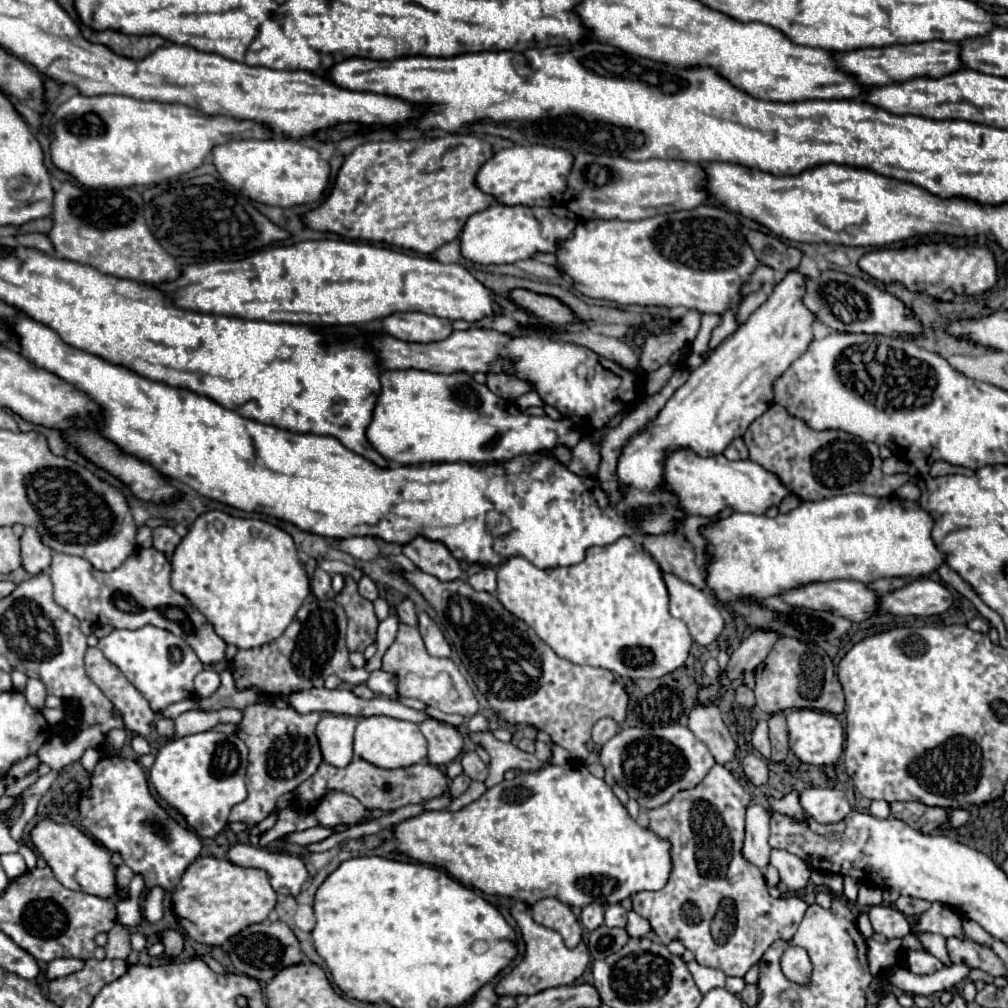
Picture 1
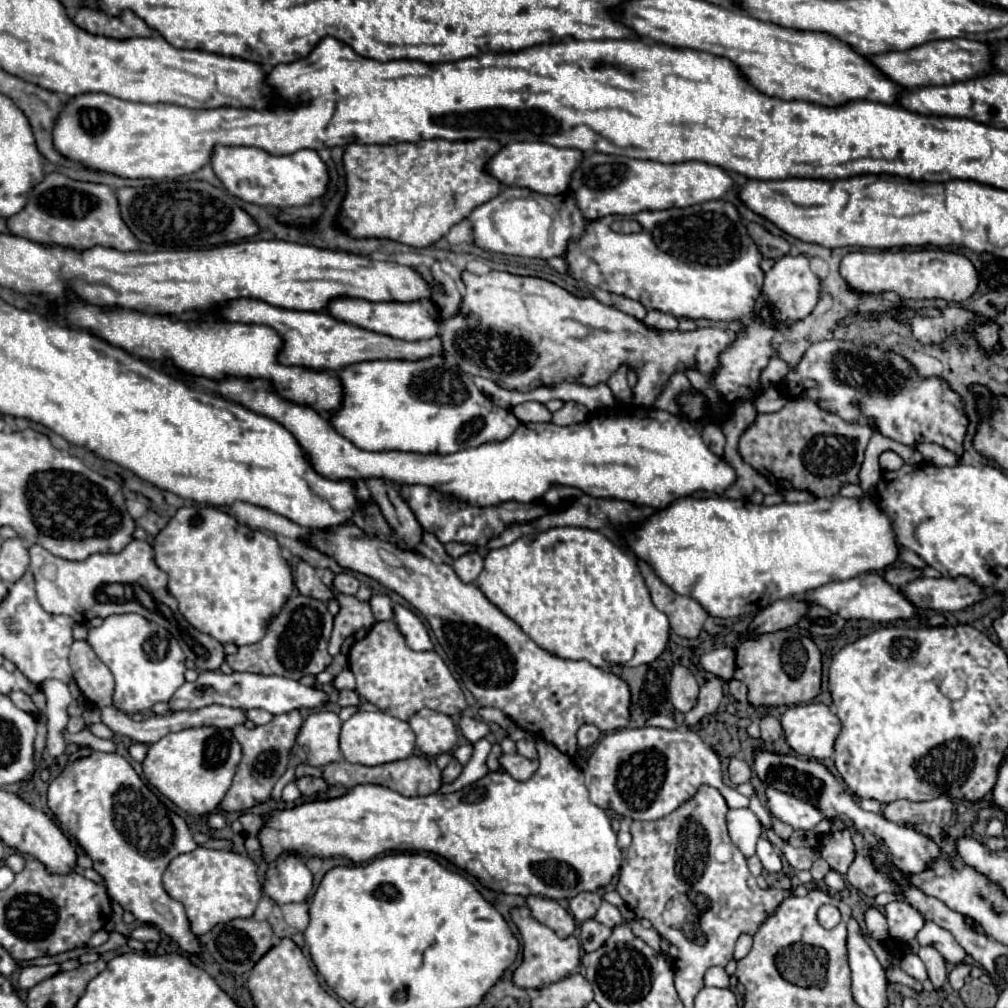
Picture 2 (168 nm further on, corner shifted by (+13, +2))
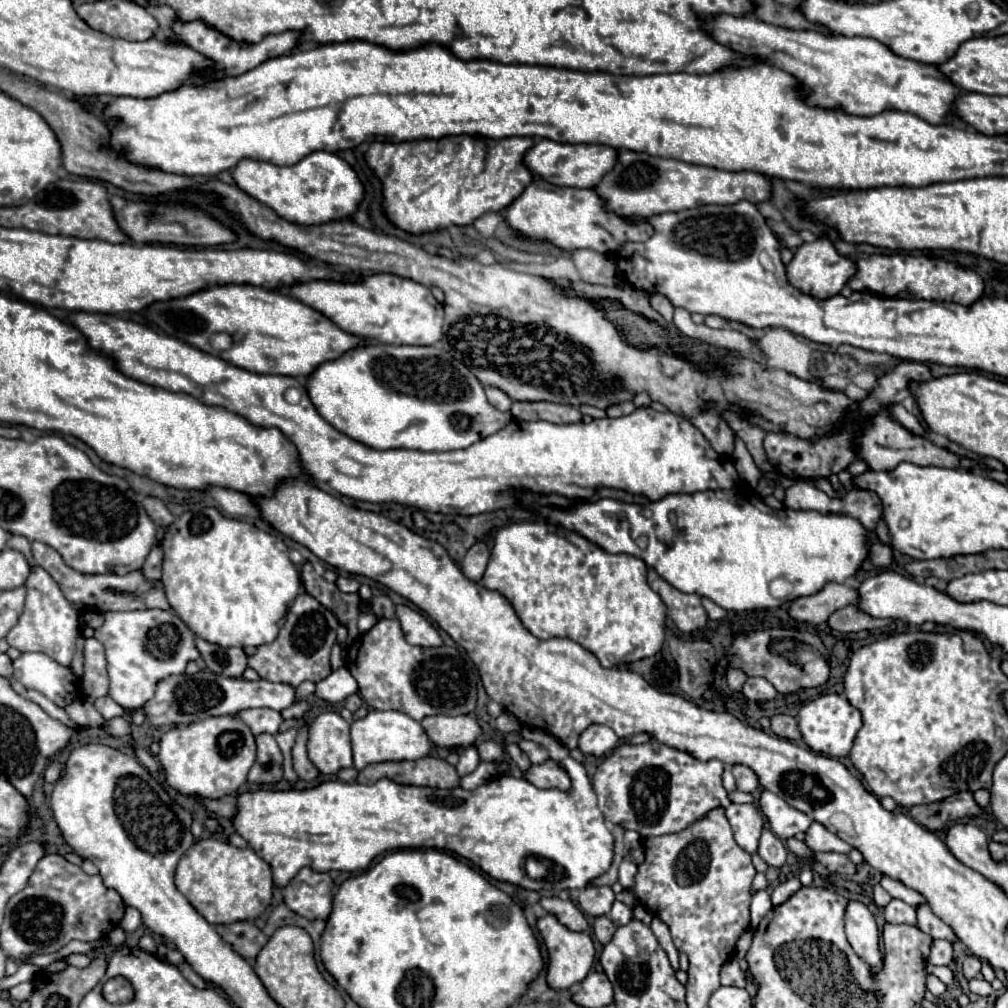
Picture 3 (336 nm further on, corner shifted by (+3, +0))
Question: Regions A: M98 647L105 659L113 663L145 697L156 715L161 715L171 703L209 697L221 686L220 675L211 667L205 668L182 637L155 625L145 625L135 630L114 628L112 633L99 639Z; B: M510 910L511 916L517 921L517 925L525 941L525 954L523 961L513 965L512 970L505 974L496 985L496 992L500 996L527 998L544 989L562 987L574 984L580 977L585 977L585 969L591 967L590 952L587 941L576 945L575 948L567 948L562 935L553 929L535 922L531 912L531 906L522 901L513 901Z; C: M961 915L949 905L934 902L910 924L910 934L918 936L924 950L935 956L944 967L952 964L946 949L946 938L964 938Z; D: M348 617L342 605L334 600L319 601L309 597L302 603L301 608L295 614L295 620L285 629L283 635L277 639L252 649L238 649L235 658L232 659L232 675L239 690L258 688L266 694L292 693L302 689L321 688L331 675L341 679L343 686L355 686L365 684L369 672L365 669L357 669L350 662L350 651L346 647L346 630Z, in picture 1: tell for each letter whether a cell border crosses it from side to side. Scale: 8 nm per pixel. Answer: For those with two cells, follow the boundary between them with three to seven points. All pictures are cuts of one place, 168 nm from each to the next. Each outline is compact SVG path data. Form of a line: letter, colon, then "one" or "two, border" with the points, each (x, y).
A: two, border (205, 668), (193, 680), (194, 692), (197, 696)
B: one
C: two, border (918, 936), (922, 932), (934, 932), (945, 938)
D: one

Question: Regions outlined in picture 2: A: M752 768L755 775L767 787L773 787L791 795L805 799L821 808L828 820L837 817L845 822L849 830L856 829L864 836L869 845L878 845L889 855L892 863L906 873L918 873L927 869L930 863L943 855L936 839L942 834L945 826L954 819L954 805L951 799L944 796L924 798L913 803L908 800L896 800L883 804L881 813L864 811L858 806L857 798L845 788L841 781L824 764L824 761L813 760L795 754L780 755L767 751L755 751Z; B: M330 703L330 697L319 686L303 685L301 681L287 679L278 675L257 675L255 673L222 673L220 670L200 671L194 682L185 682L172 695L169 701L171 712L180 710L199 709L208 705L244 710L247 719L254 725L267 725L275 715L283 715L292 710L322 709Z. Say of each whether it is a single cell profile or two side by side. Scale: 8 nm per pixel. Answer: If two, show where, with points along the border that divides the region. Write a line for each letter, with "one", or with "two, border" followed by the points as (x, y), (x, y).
A: two, border (881, 813), (887, 820), (900, 826), (911, 826), (935, 840)
B: two, border (244, 710), (257, 707), (267, 710), (274, 715)

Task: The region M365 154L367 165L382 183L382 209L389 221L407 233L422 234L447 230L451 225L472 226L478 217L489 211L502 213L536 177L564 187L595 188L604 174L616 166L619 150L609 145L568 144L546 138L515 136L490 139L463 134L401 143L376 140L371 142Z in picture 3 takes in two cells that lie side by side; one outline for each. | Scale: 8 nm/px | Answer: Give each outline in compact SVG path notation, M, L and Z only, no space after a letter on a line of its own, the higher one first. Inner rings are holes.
M448 135L441 139L417 139L392 143L376 140L365 153L367 165L383 186L382 209L389 221L412 234L447 230L451 225L472 226L478 217L489 211L504 212L536 178L525 165L525 155L535 144L532 137L490 139L474 135Z
M546 138L535 140L533 147L525 155L525 165L537 178L554 185L579 189L595 188L605 173L616 166L619 150L609 145L568 144L551 141Z

